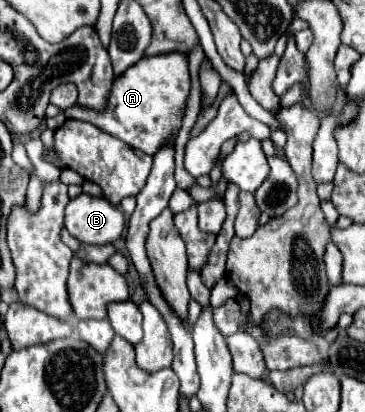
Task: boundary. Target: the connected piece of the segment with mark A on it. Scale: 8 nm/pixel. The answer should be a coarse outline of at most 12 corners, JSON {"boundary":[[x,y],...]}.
{"boundary":[[144,56],[114,80],[104,114],[72,106],[128,146],[174,144],[188,56]]}

